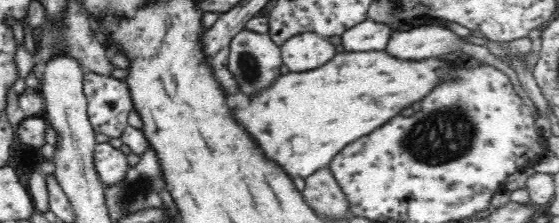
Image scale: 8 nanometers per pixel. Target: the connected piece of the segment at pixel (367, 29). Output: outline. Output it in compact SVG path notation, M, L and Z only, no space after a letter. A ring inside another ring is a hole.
M371 19L364 20L349 28L342 37L342 45L349 52L369 52L369 50L385 50L392 34L391 27Z

